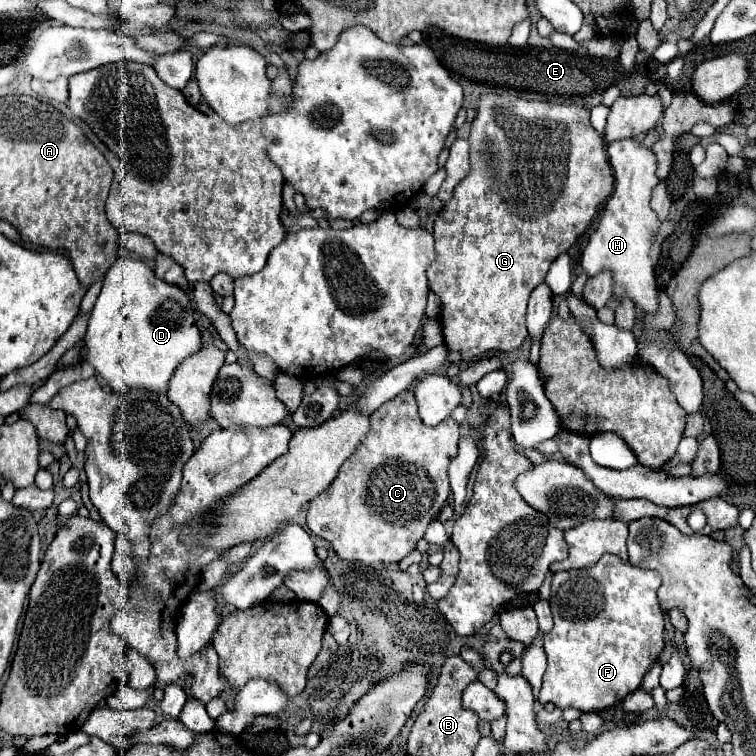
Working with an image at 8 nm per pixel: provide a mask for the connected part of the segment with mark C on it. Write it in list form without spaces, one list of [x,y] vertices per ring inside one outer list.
[[[400,392],[372,414],[374,416],[370,418],[368,436],[362,444],[358,444],[356,452],[342,464],[328,492],[322,492],[310,502],[306,522],[308,528],[316,536],[328,540],[336,554],[344,560],[356,560],[366,564],[394,564],[416,548],[416,542],[424,536],[426,526],[440,514],[442,506],[446,504],[446,498],[450,494],[448,464],[454,454],[458,454],[460,426],[450,416],[434,428],[422,424],[412,392]]]

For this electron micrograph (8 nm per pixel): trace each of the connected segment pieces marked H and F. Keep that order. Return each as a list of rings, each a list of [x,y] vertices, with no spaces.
[[[618,140],[608,144],[608,158],[614,172],[614,192],[606,202],[604,214],[598,222],[596,234],[590,236],[588,246],[582,252],[580,266],[588,276],[596,276],[602,270],[612,272],[614,298],[630,298],[644,312],[656,312],[656,280],[650,260],[652,234],[658,230],[660,220],[650,208],[650,192],[658,184],[656,160],[650,148],[640,146],[636,140]]]
[[[606,554],[592,568],[556,572],[552,578],[552,616],[554,628],[544,636],[544,650],[548,656],[548,668],[538,694],[538,702],[552,702],[558,708],[576,708],[580,712],[600,712],[622,702],[630,692],[638,690],[650,664],[656,662],[664,648],[664,612],[658,608],[656,590],[660,588],[660,576],[650,570],[632,566],[618,560],[614,554]]]

